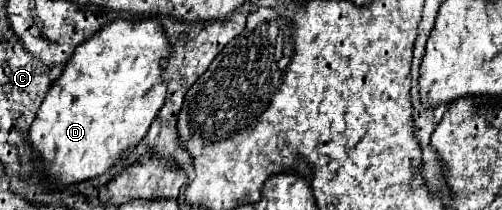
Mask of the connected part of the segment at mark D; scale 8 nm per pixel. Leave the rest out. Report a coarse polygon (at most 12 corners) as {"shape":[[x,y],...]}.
{"shape":[[160,21],[76,47],[30,127],[46,185],[98,177],[164,105]]}

